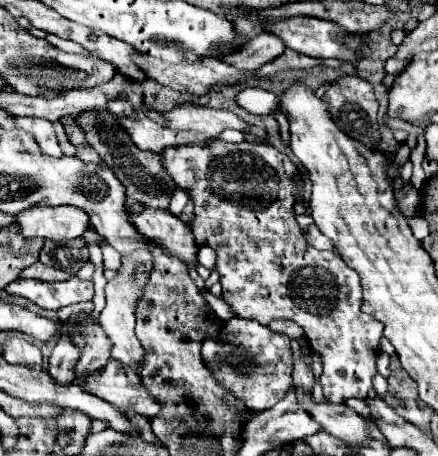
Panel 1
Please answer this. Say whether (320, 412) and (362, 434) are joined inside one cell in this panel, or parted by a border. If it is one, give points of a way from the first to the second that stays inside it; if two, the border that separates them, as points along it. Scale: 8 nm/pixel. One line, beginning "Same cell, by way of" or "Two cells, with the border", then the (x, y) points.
Same cell, by way of (337, 426)

